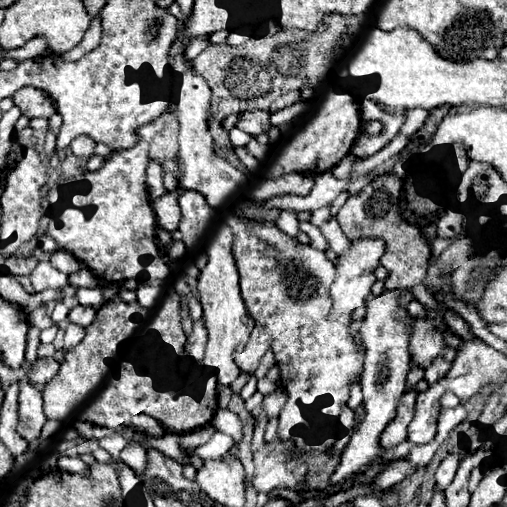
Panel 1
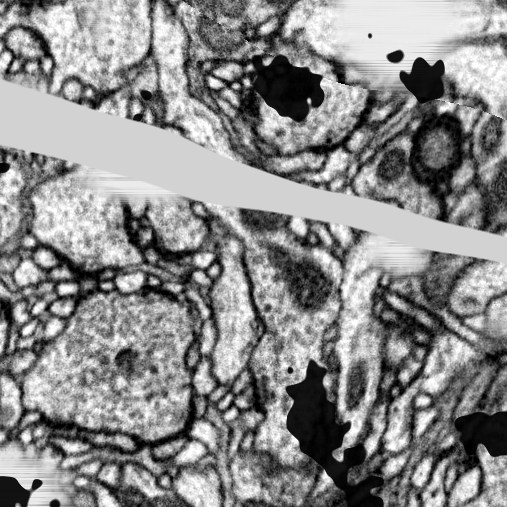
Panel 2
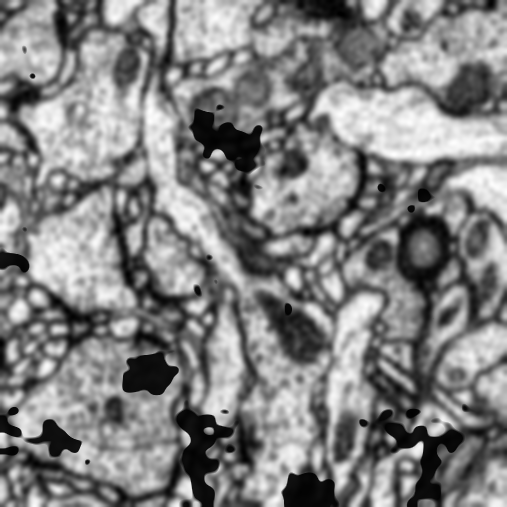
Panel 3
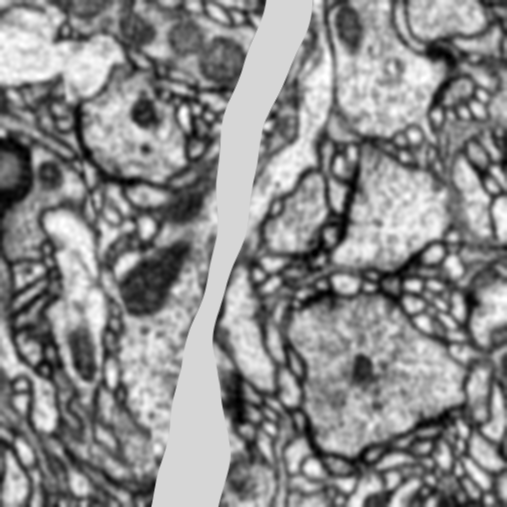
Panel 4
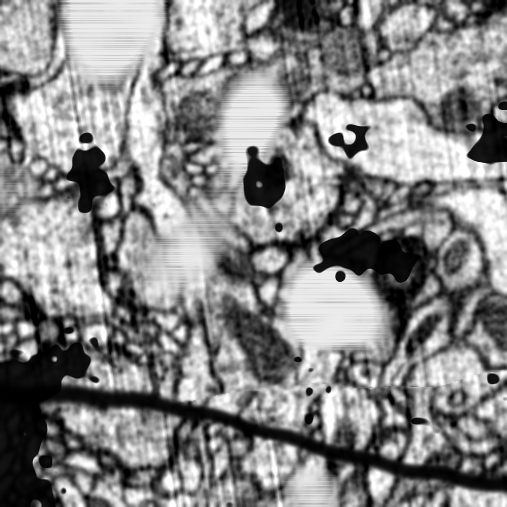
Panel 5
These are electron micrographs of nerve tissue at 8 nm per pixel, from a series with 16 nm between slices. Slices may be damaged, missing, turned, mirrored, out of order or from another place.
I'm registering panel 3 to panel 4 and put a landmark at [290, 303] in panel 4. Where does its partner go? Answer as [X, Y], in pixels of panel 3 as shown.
[180, 346]

